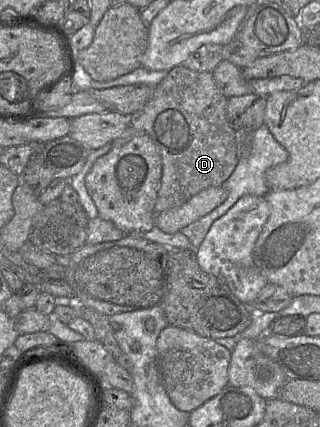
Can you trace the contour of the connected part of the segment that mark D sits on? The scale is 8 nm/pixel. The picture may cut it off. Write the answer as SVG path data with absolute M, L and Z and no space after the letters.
M179 65L171 69L154 88L145 106L129 116L129 126L147 135L162 159L162 178L154 205L155 215L184 204L204 189L221 186L234 171L238 163L237 128L228 119L227 102L228 98L218 89L211 72L197 72Z

